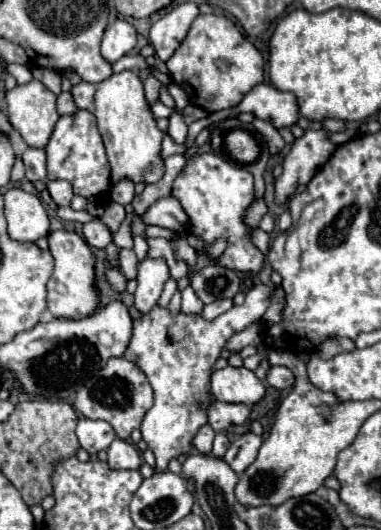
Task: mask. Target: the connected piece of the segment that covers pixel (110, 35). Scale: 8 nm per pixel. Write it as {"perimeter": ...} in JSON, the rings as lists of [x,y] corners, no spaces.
{"perimeter":[[[119,17],[105,29],[103,43],[101,43],[101,55],[109,63],[115,63],[119,57],[127,55],[135,47],[135,41],[137,41],[135,27],[127,19]]]}

